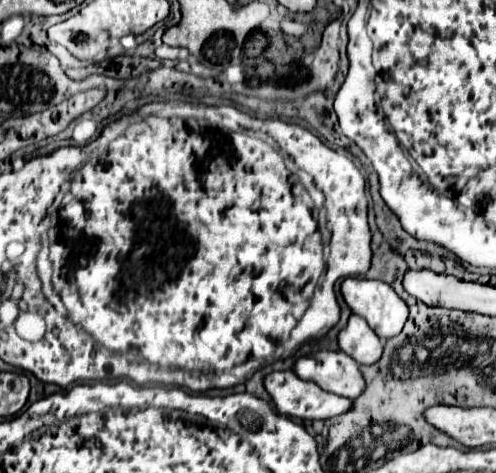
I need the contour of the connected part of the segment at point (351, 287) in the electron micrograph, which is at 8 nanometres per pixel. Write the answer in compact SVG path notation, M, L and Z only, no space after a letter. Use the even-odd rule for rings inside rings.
M346 279L342 281L342 295L348 307L352 309L354 315L360 315L366 319L370 329L380 337L380 339L392 339L398 333L402 333L406 321L408 321L408 305L396 295L396 291L382 281L372 281L372 279Z

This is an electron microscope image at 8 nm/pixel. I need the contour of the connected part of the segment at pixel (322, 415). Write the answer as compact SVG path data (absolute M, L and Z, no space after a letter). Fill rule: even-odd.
M294 371L270 373L270 375L264 379L264 387L266 387L266 391L270 393L270 397L274 399L276 409L278 409L282 415L288 415L288 417L308 419L308 421L314 421L314 419L324 421L324 419L332 419L332 417L344 415L344 413L348 413L348 411L352 409L352 401L350 401L350 399L340 397L340 395L334 395L334 393L328 393L328 391L320 389L316 383L300 379Z

